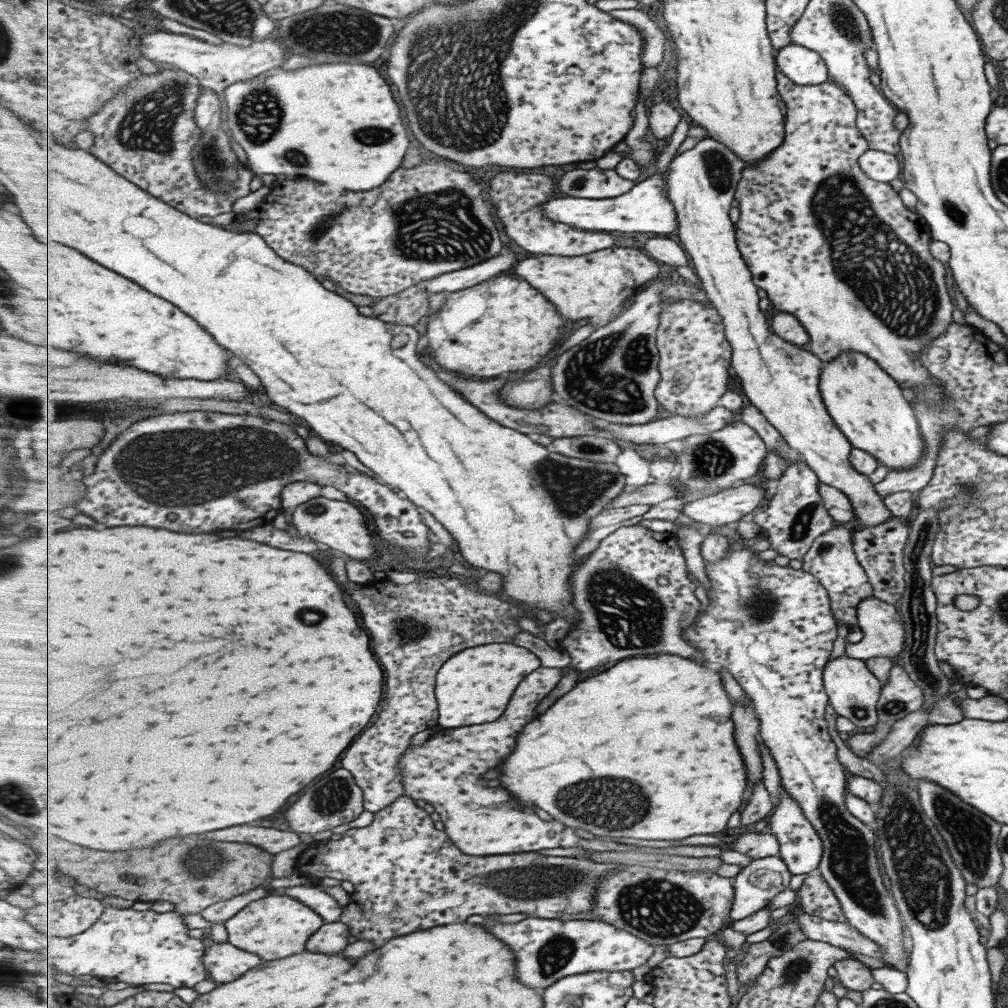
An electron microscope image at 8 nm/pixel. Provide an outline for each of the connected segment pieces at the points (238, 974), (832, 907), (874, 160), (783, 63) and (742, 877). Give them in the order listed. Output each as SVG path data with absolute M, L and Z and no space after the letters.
M214 941L214 944L206 950L206 968L209 970L210 978L216 979L219 983L237 981L252 968L264 963L264 958L260 955L246 952L231 942L218 944Z
M822 875L807 876L798 894L806 914L834 922L848 922L840 899Z
M869 149L860 158L861 169L872 180L889 183L898 178L902 166L895 154Z
M794 43L777 54L779 71L784 71L795 83L822 86L828 80L826 63L816 51Z
M779 855L755 859L736 876L737 900L732 921L740 921L764 910L784 890L791 888L794 873Z

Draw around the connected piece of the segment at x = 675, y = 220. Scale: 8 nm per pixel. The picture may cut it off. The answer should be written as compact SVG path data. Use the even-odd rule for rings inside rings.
M685 118L680 122L677 133L670 138L670 143L666 145L666 152L664 152L664 155L658 161L658 173L638 183L630 192L624 194L624 196L602 199L558 196L554 198L554 201L551 201L545 206L547 216L551 220L564 222L576 229L586 231L655 233L656 235L676 237L681 230L680 216L678 215L678 210L674 205L673 199L669 197L668 192L666 193L664 174L666 174L668 168L671 168L672 161L677 157L676 154L682 148L682 144L686 142L686 138L688 138L693 125Z

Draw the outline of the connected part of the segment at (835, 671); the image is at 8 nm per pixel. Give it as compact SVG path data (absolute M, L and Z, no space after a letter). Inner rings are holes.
M846 654L830 660L824 670L824 682L826 691L829 692L830 704L838 717L847 718L857 729L863 728L866 731L878 724L877 703L881 696L882 684L866 667L865 660L850 658Z

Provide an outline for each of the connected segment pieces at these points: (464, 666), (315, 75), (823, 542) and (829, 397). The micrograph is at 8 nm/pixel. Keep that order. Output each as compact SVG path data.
M486 644L464 650L454 656L438 676L438 698L442 706L440 724L446 728L462 728L500 720L520 684L538 668L542 668L542 658L516 644Z
M336 62L336 64L316 64L310 68L302 68L302 70L284 70L278 67L266 72L260 78L254 80L242 81L228 87L226 94L224 94L226 102L227 116L229 117L228 123L233 138L240 144L240 146L248 154L250 168L256 174L288 174L293 178L318 180L318 182L326 182L329 186L340 186L344 190L366 191L374 190L382 184L386 184L392 174L396 170L402 168L402 164L406 162L406 154L412 148L412 138L410 138L410 130L406 128L406 122L402 118L402 106L396 100L396 94L392 90L392 86L388 84L388 80L382 76L382 72L374 66L368 64L346 64L346 62Z
M834 526L832 530L818 536L810 550L806 552L803 567L806 572L812 573L821 580L822 586L829 590L833 600L835 618L842 624L860 625L856 619L856 608L864 598L872 598L874 589L868 580L864 567L858 562L854 552L852 535L844 526Z
M846 352L824 364L819 377L824 405L853 448L872 454L891 470L910 470L918 465L924 453L924 439L914 409L905 399L900 384L886 370L869 355Z

